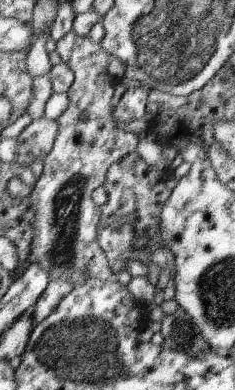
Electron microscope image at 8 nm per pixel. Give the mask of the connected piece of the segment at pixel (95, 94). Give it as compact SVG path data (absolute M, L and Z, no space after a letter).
M70 30L62 39L55 43L55 51L60 58L60 62L65 63L73 73L72 85L65 92L68 101L64 113L56 119L58 125L57 135L54 138L50 151L44 156L42 172L33 183L28 196L30 209L34 213L32 219L32 236L29 239L29 260L49 275L54 281L70 281L73 286L79 285L87 279L97 279L99 281L109 281L115 279L108 269L104 253L96 245L96 225L98 225L98 207L93 205L92 195L96 187L104 183L106 171L112 163L122 159L129 152L134 152L138 135L134 132L123 131L116 128L112 121L112 91L114 91L114 80L106 74L106 66L112 57L107 54L99 43L92 43L89 36L82 37Z

